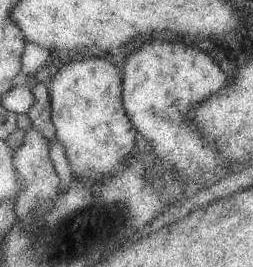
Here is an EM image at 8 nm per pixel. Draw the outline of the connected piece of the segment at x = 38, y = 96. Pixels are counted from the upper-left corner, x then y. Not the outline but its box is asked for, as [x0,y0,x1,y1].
[27,83,56,143]

